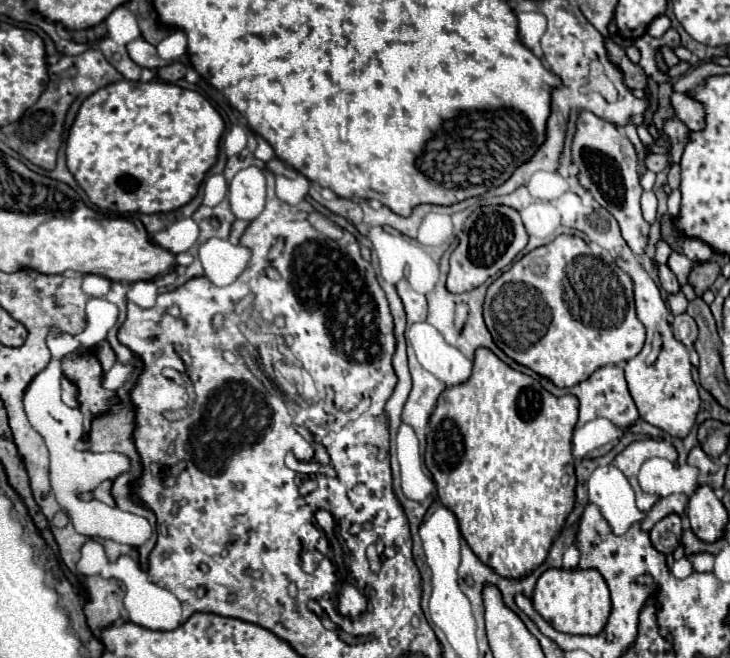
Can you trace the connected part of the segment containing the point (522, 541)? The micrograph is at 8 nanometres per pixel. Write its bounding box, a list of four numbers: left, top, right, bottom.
[425,348,579,578]

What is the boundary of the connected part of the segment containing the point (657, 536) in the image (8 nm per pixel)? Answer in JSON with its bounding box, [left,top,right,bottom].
[651,514,681,554]

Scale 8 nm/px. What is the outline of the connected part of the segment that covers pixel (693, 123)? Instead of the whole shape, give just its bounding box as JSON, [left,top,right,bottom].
[671,92,705,130]

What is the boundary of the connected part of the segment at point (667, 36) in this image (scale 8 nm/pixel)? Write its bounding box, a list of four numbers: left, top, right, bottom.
[659,28,681,50]

